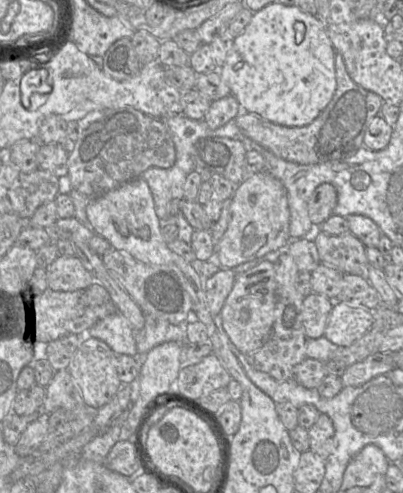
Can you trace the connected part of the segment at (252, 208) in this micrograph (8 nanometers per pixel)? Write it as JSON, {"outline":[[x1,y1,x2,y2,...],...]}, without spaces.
{"outline":[[266,170,246,176,238,184,230,199,230,220,226,231,215,246,215,254,210,261,222,265,225,269,232,269,240,264,259,259,267,254,274,254,286,248,291,241,289,236,290,213,287,192,282,183]]}

